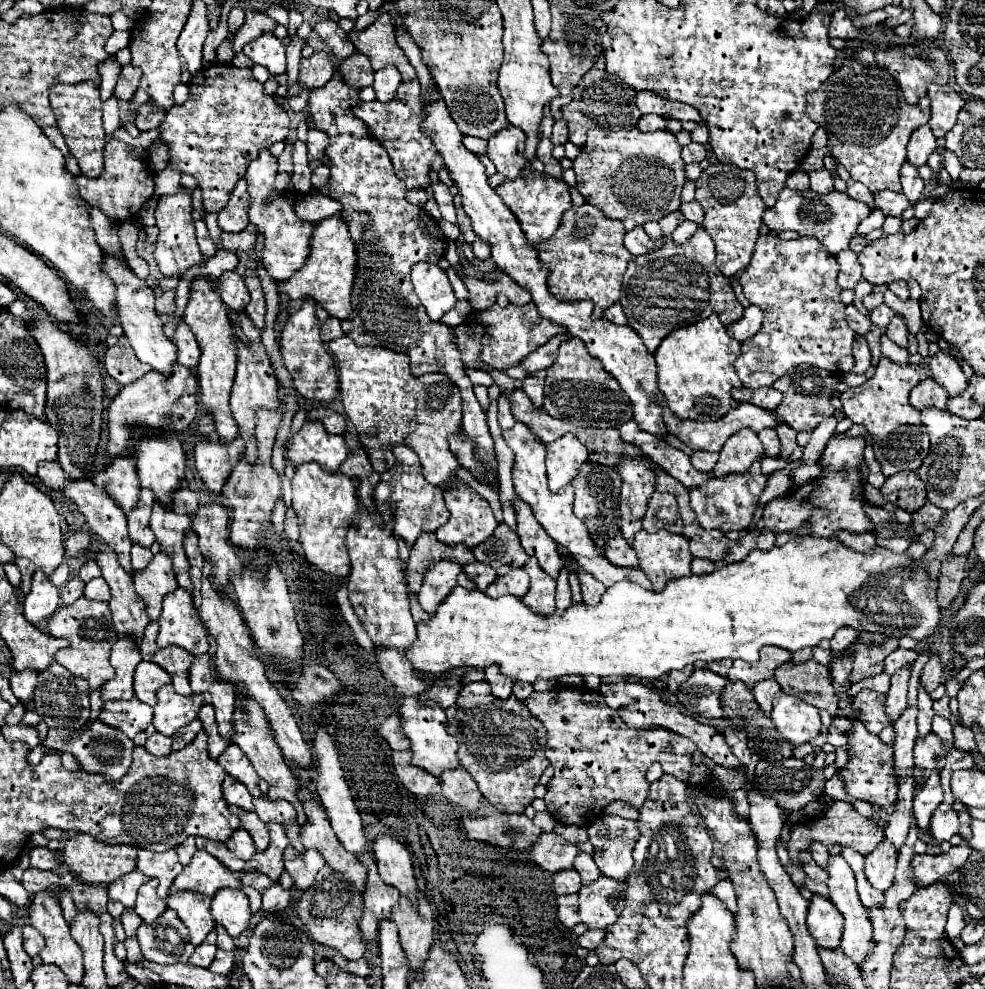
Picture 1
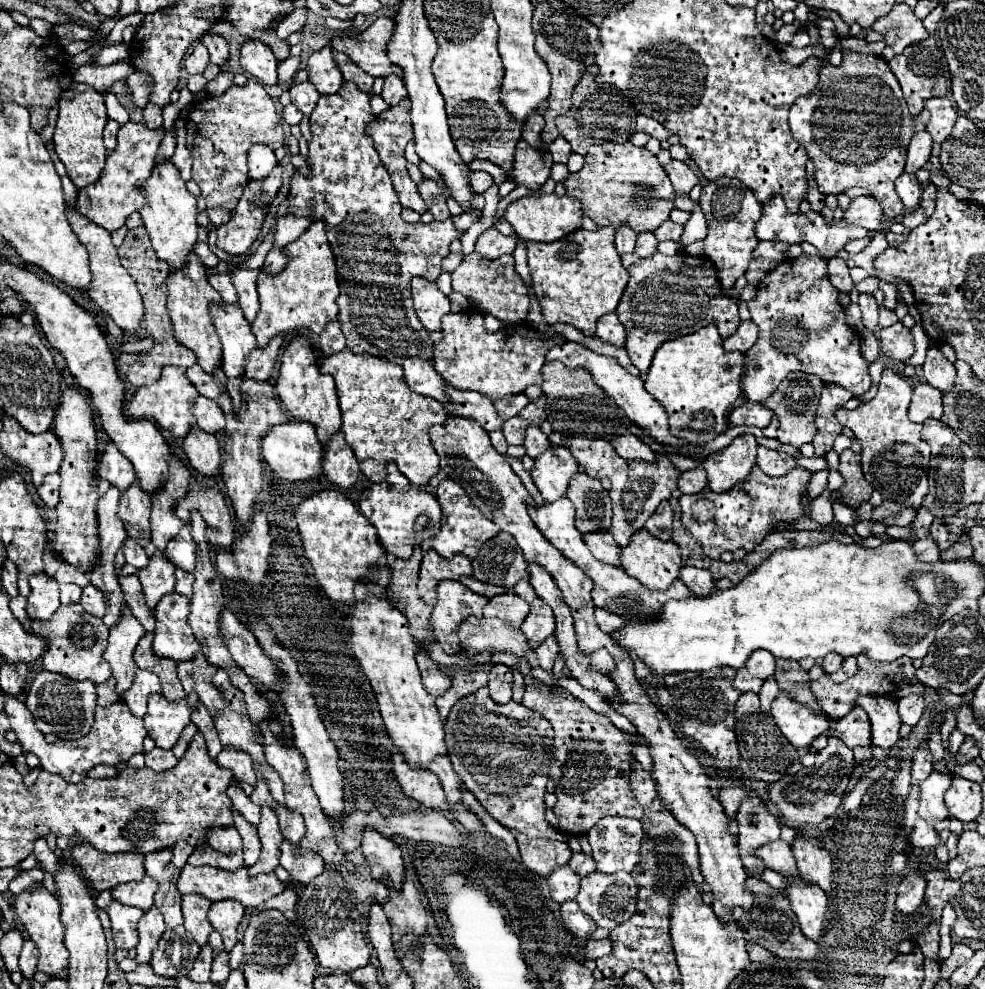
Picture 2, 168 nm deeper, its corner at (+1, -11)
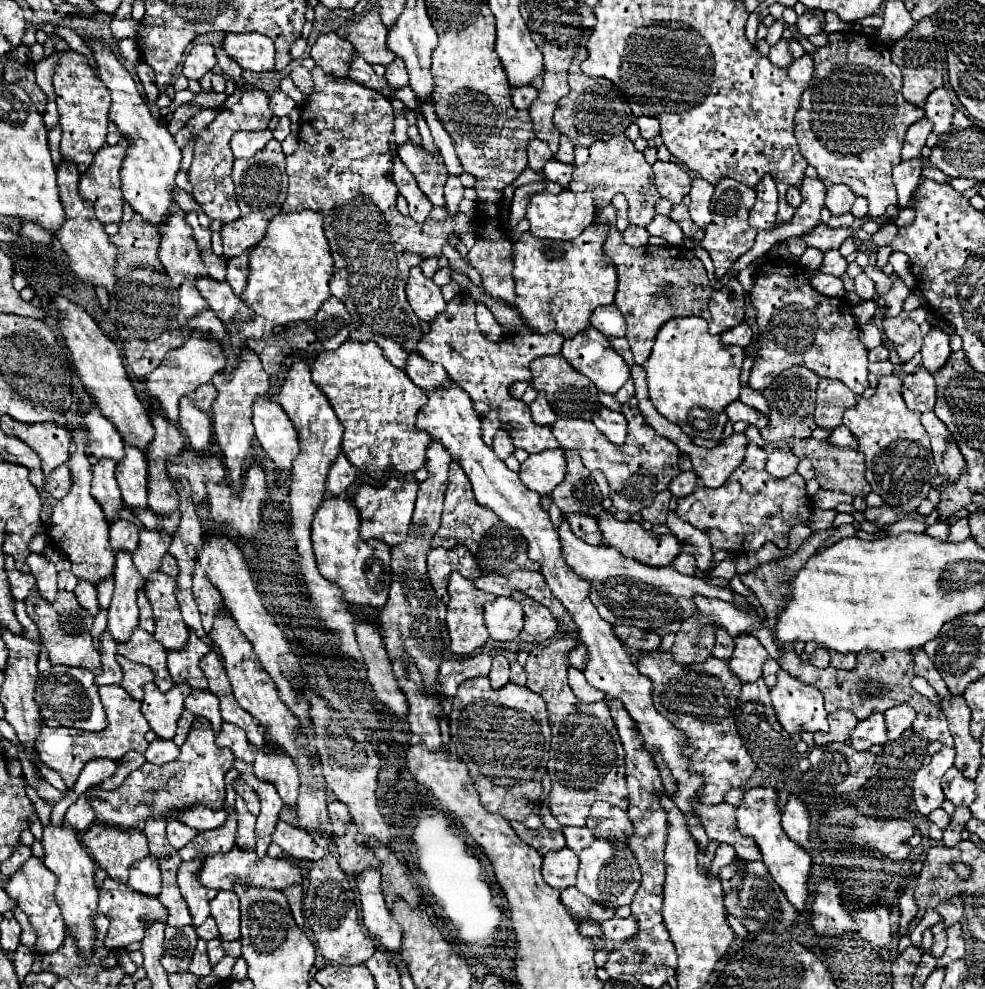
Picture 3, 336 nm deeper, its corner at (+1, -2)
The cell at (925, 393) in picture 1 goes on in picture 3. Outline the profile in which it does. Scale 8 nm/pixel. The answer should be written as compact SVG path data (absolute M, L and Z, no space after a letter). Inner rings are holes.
M920 370L914 374L904 376L904 388L902 388L904 402L910 410L916 412L930 412L936 404L936 384L930 372Z

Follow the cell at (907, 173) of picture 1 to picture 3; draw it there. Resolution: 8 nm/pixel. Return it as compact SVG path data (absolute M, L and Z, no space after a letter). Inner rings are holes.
M918 158L914 160L902 160L900 164L894 166L894 186L898 190L898 202L900 208L908 206L910 200L916 194L916 188L920 184L920 170L922 170L922 162Z

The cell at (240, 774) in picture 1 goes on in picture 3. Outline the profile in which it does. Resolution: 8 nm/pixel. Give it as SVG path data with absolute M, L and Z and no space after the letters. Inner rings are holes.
M226 722L222 724L222 730L216 736L216 744L230 748L238 760L244 762L254 760L254 750L246 738L246 732L242 728L236 728L234 724L226 724Z

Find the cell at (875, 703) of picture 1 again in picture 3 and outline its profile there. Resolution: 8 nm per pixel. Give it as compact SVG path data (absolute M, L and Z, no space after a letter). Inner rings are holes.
M836 710L828 714L828 732L814 732L816 744L828 744L828 742L848 742L848 736L852 734L852 728L856 728L858 720L848 710Z

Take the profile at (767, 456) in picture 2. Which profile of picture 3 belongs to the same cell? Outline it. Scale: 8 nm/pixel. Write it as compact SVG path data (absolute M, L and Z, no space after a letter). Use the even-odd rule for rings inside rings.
M774 448L768 456L766 470L776 478L786 478L792 472L796 472L798 456L790 448Z

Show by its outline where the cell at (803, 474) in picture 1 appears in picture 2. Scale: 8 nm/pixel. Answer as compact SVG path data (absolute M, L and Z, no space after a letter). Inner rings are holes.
M832 497L832 505L834 505L834 519L842 525L856 525L854 521L854 509L838 503L834 497Z

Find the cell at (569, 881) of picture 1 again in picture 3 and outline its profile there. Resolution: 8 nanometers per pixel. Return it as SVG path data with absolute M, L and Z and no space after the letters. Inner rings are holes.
M562 848L558 852L548 852L542 858L544 858L542 876L552 888L564 890L564 888L576 884L578 856L570 848Z

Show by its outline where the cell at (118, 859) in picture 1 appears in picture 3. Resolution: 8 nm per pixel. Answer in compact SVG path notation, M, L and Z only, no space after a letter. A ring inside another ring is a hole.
M96 822L82 834L82 844L116 882L126 882L130 866L148 856L148 840L142 830L118 830Z

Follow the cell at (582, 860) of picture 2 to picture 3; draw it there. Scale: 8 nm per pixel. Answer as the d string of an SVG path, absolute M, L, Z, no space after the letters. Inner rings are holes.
M564 828L562 834L566 836L566 846L572 848L576 854L580 854L584 848L588 848L588 844L592 844L592 840L596 840L588 828Z

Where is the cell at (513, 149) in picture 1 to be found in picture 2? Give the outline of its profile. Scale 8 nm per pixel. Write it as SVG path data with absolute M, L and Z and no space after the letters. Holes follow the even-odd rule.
M520 139L516 147L516 165L512 167L512 177L508 179L532 191L538 191L546 183L550 175L550 167L552 167L550 153L532 147L524 139Z

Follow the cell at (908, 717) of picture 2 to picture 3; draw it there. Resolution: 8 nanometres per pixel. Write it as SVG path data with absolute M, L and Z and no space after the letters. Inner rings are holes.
M898 704L896 708L890 708L884 712L886 716L886 724L888 724L888 740L896 740L900 738L900 734L912 726L912 722L916 720L916 712L912 712L912 708L908 708L908 704Z

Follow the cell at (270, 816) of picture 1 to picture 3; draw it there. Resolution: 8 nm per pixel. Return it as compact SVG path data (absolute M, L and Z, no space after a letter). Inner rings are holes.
M256 752L254 760L254 774L256 778L270 782L276 786L280 798L288 808L296 808L300 781L296 764L282 752Z

